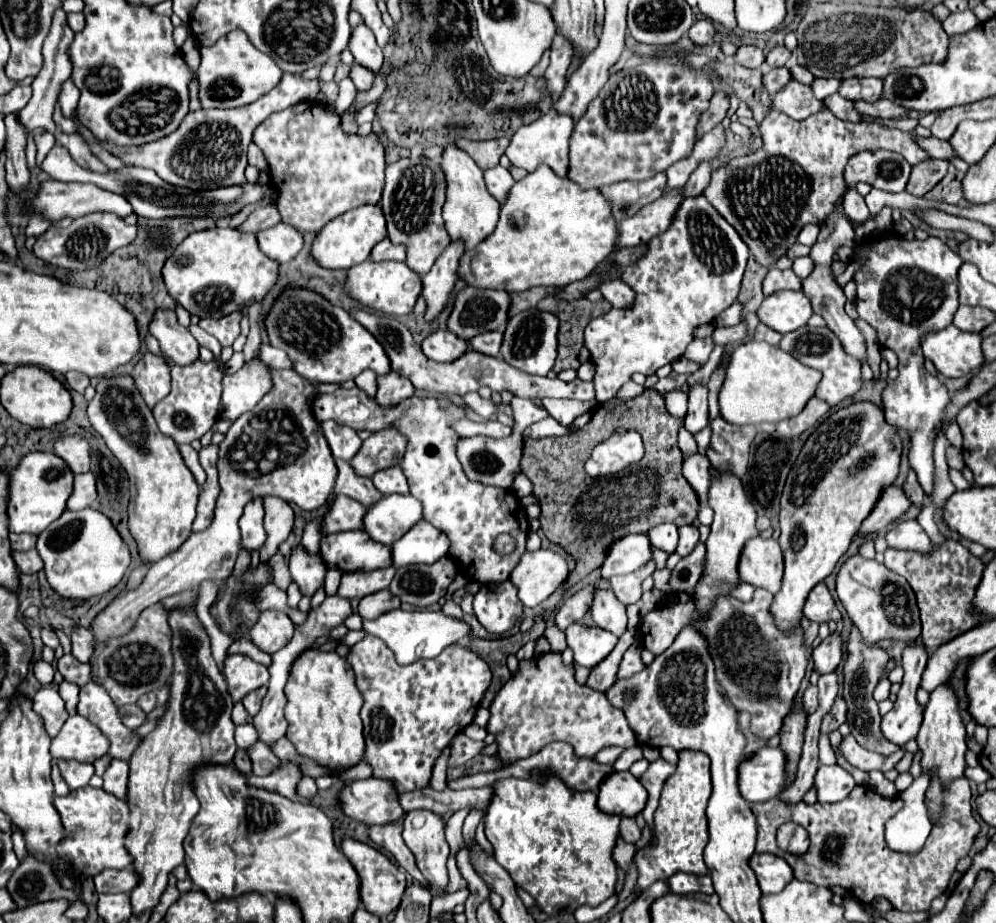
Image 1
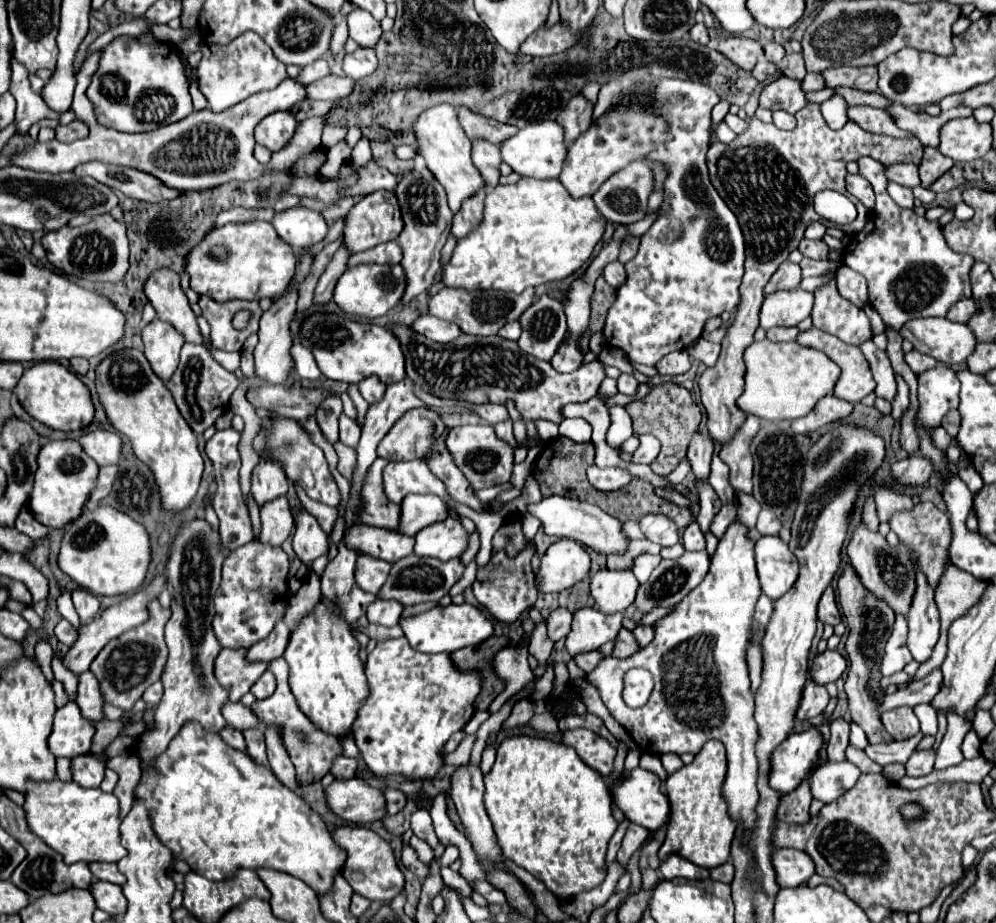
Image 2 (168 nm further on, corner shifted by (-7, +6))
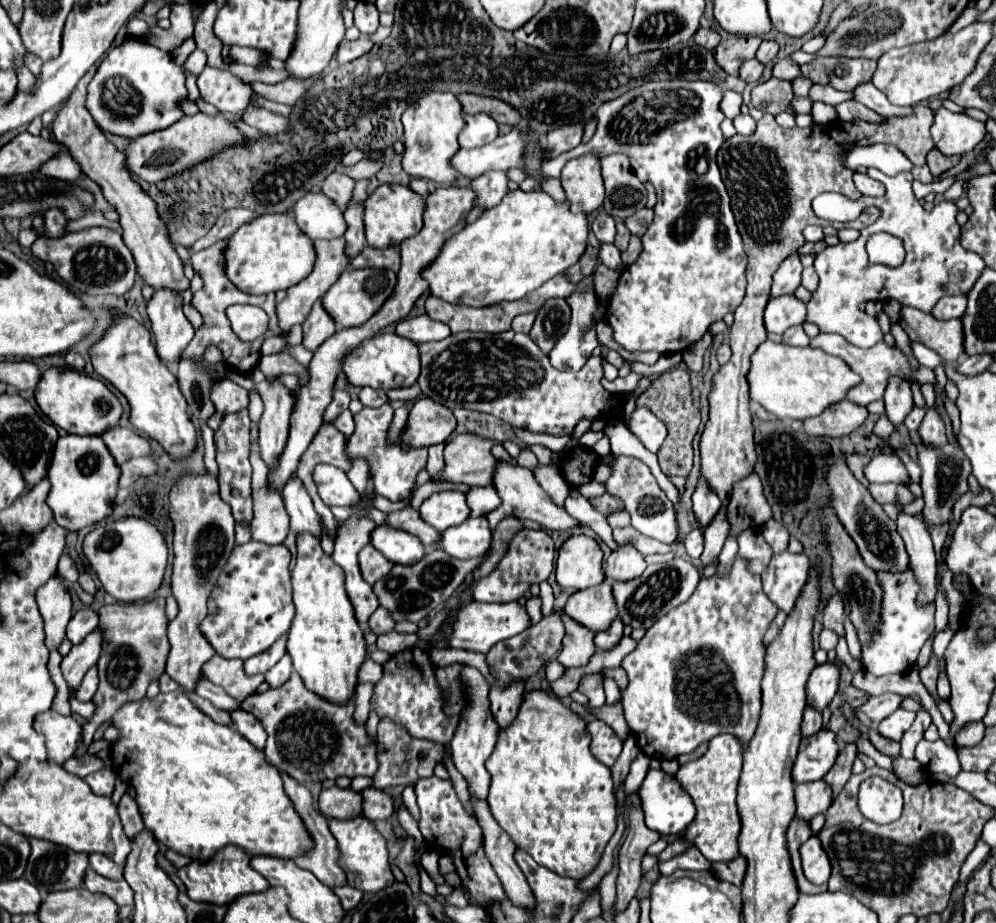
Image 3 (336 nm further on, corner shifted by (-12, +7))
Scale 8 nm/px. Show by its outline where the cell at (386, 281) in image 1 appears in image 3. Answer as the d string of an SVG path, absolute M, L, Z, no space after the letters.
M379 268L345 270L323 296L323 306L339 326L343 328L361 326L385 304L385 300L393 294L395 286L397 286L397 274L393 270L379 270Z

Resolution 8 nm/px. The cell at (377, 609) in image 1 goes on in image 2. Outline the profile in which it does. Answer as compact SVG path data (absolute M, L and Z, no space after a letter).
M376 599L370 607L368 607L368 621L376 623L376 625L384 625L384 627L394 627L400 621L400 613L402 613L402 605L398 601L380 601Z

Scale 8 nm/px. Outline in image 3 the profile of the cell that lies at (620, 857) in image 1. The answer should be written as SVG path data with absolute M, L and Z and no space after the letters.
M605 678L605 694L607 694L607 704L613 706L621 700L621 692L619 692L619 686L615 680L611 678Z

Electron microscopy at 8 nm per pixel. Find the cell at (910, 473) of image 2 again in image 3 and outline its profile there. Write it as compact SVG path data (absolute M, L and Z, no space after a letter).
M927 408L927 414L925 414L917 432L919 432L921 444L925 444L925 446L943 446L943 444L947 444L945 424L939 418L935 408Z

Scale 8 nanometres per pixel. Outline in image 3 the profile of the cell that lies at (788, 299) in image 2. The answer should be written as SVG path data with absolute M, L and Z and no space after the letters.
M793 294L771 298L765 308L767 332L783 334L793 324L803 324L805 320L807 320L807 304Z

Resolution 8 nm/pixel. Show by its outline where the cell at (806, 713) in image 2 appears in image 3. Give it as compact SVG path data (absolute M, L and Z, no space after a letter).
M805 708L803 712L803 724L801 724L801 732L803 736L811 736L815 732L819 732L823 726L823 712L817 712L817 708Z

